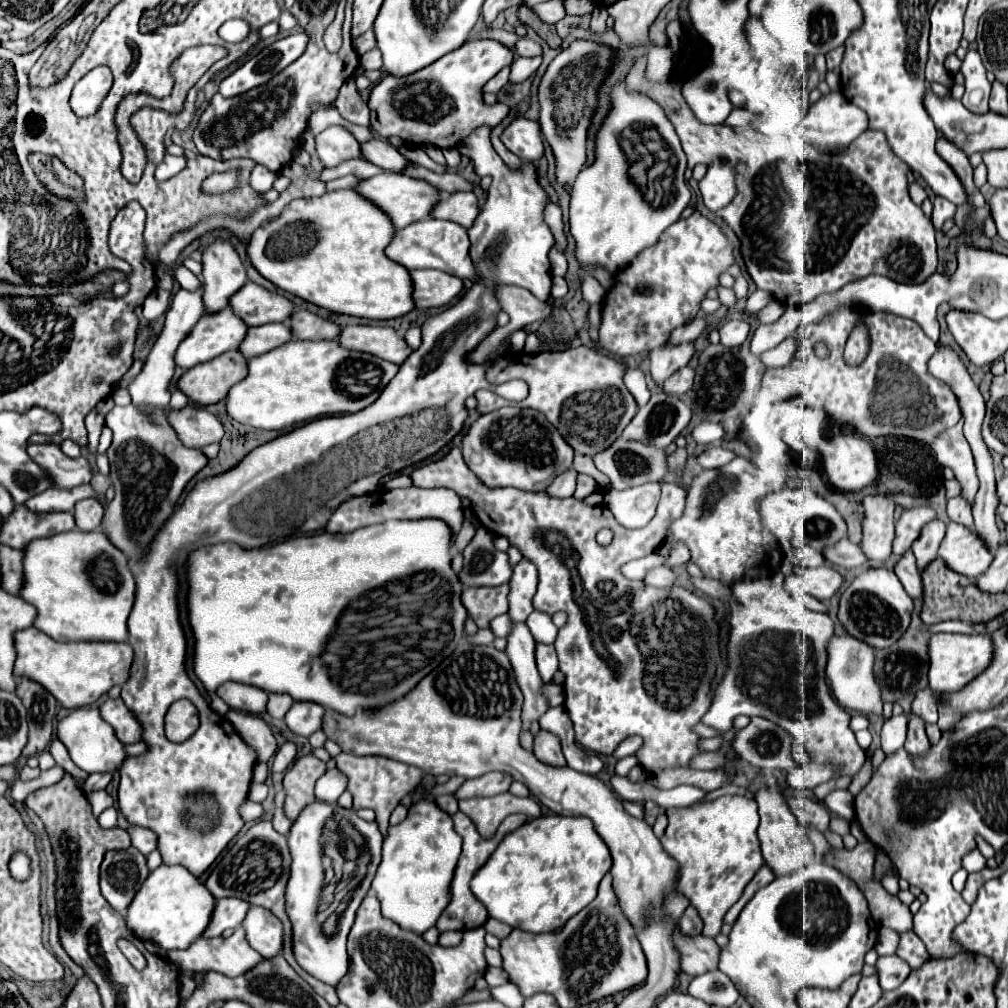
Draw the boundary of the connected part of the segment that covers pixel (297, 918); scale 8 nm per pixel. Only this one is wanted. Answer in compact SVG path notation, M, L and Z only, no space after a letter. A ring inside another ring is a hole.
M315 800L311 806L307 806L307 810L303 810L303 814L299 814L295 824L291 826L287 840L289 840L289 852L291 852L291 872L289 872L291 878L287 880L287 886L285 886L285 912L291 920L291 942L293 942L295 960L305 972L315 976L317 980L337 986L349 968L347 934L349 934L349 928L353 926L357 908L363 902L381 862L383 834L379 832L379 826L375 820L367 822L367 820L361 820L353 810L345 810L337 804L325 804L325 802ZM335 814L351 820L353 826L359 826L359 832L367 838L370 862L365 878L354 890L346 910L340 915L339 926L337 926L335 934L331 938L325 938L323 930L319 926L319 920L315 918L315 906L319 906L319 890L323 888L323 868L321 868L321 858L319 858L319 830L321 830L321 824Z

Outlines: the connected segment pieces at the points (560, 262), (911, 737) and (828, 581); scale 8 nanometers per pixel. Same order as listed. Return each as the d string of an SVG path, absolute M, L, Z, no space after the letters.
M551 248L549 258L551 258L553 276L565 276L565 272L567 272L567 258L565 258L561 252L557 252L555 248Z
M909 714L905 748L911 754L925 754L931 748L931 742L929 742L929 738L925 734L925 722L917 714Z
M819 566L819 568L795 568L793 574L785 578L785 588L789 594L807 594L817 600L831 598L839 586L843 584L843 576L833 570L833 566Z

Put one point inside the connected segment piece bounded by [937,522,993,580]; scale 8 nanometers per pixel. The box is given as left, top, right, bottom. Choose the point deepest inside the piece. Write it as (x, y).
(963, 553)

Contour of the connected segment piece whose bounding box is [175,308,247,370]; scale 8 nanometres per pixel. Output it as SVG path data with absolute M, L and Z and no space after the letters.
M223 308L215 314L203 314L179 344L175 366L187 370L195 364L209 362L227 350L235 350L245 332L247 324L235 316L231 308Z

